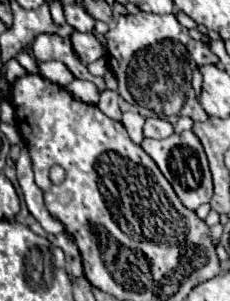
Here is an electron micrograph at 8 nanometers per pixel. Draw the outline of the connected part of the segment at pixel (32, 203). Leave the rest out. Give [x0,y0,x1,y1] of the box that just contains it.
[16,144,64,234]

